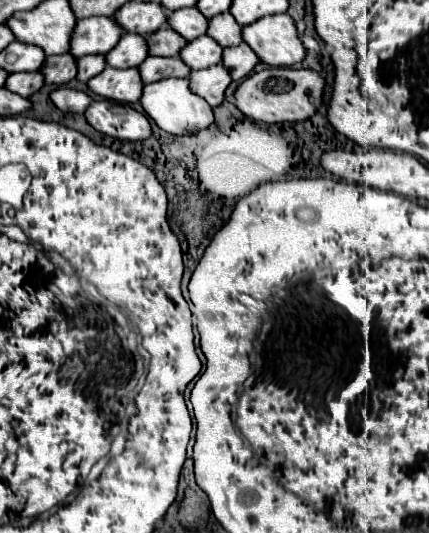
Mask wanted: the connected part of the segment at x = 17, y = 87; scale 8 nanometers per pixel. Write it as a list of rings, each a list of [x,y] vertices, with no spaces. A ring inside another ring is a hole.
[[[40,71],[34,73],[10,73],[8,81],[6,81],[6,89],[30,97],[34,95],[40,87],[44,85],[44,75],[40,75]]]

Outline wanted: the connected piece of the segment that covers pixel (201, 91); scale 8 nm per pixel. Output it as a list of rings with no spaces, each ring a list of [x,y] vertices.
[[[214,65],[210,69],[192,71],[190,81],[192,81],[192,89],[198,95],[202,95],[210,103],[210,107],[218,107],[224,99],[224,91],[232,83],[232,77],[224,65]]]

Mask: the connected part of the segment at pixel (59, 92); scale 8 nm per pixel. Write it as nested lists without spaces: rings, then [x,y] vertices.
[[[60,87],[56,91],[52,91],[50,99],[54,101],[54,105],[62,111],[70,111],[70,113],[84,113],[86,107],[92,103],[92,97],[86,95],[84,91],[76,91],[76,89],[68,89],[68,87]]]

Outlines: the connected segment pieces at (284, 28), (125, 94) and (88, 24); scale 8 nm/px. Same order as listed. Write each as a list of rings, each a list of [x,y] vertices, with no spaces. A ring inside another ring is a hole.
[[[288,13],[266,15],[242,27],[242,39],[256,51],[262,63],[274,67],[302,63],[306,55],[296,23]]]
[[[106,67],[100,75],[88,81],[88,87],[100,97],[118,103],[136,103],[142,97],[144,83],[138,73],[138,67],[130,67],[130,69]]]
[[[88,17],[80,19],[72,33],[70,53],[74,57],[90,55],[90,53],[102,53],[106,55],[122,37],[124,29],[118,25],[114,17]]]

